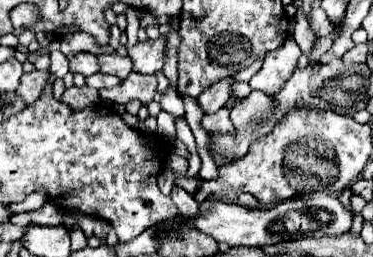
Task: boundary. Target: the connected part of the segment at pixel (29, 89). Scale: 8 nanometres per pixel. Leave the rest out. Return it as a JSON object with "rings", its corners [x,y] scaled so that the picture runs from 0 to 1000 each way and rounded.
{"rings":[[[83,276],[83,284],[67,284],[62,300],[56,300],[56,323],[51,323],[51,339],[46,339],[46,362],[67,385],[67,401],[78,409],[78,401],[88,401],[88,393],[99,393],[105,377],[110,377],[110,362],[115,362],[115,346],[121,346],[121,331],[131,323],[131,276]]]}

